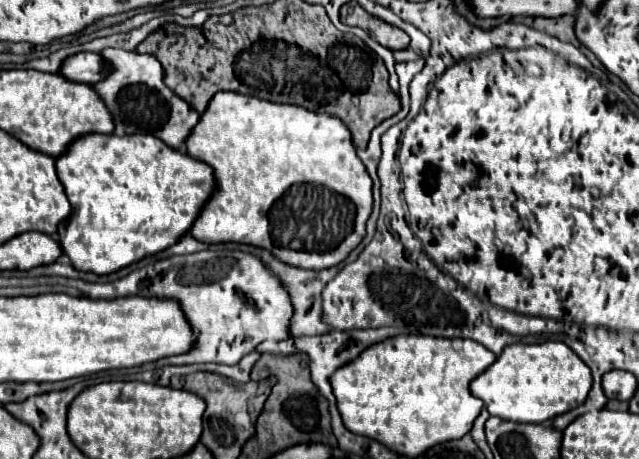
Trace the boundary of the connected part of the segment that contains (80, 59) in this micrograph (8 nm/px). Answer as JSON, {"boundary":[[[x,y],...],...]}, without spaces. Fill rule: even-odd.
{"boundary":[[[81,52],[75,56],[69,56],[61,68],[61,74],[73,82],[83,82],[95,86],[103,76],[107,74],[109,64],[101,54],[93,52]]]}

